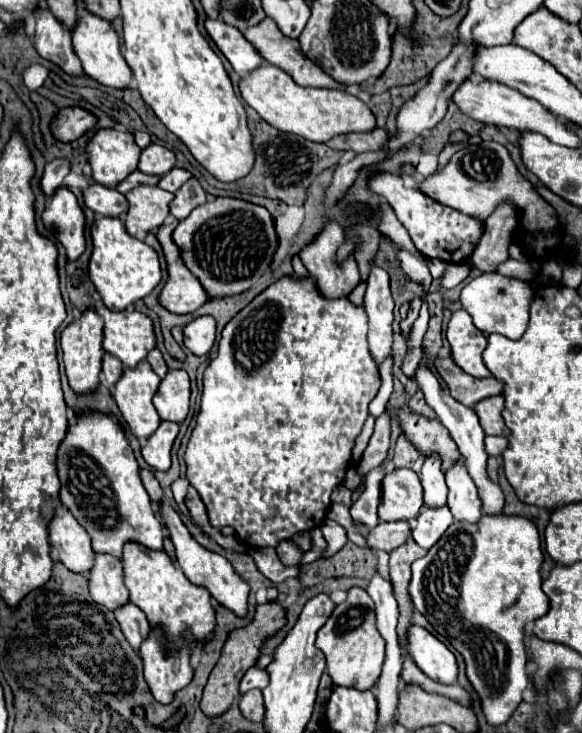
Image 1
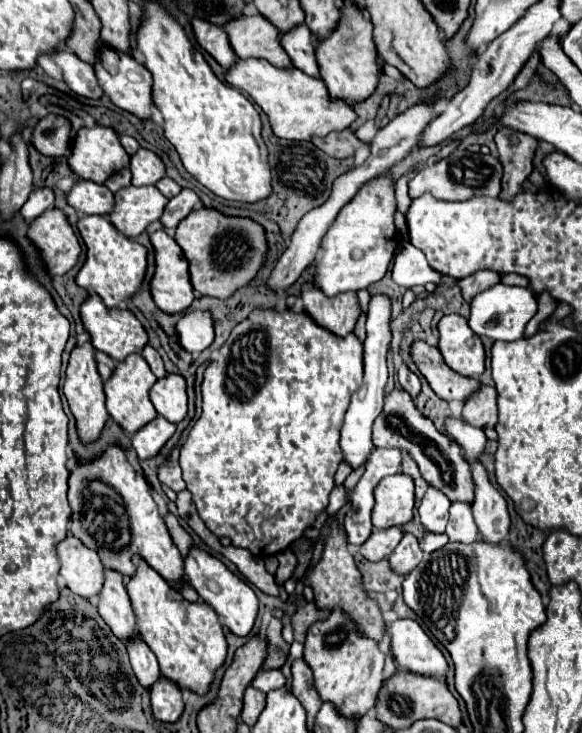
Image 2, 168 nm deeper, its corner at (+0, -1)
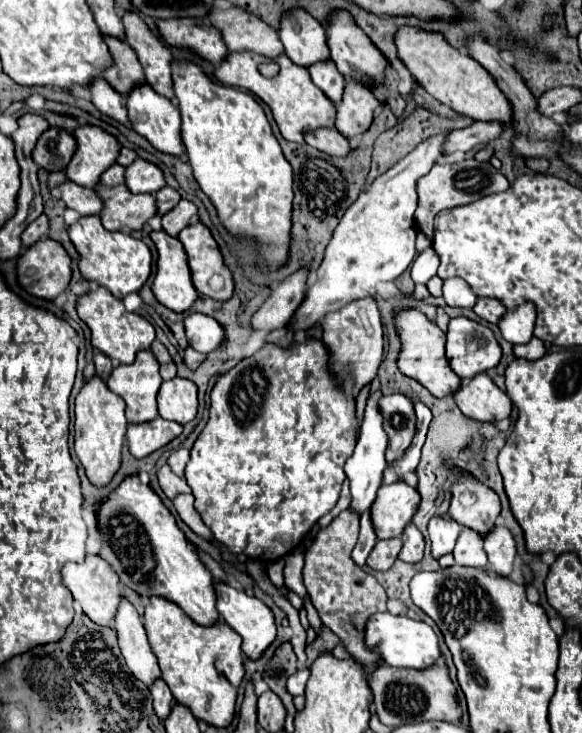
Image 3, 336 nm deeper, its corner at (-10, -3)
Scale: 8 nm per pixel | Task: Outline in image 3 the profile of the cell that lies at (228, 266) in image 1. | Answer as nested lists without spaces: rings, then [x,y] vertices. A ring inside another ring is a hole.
[[[196,221],[188,227],[184,227],[178,235],[178,239],[184,245],[184,251],[188,255],[188,267],[192,273],[192,283],[196,291],[204,297],[212,297],[218,301],[226,301],[234,295],[234,279],[230,267],[224,263],[224,255],[220,253],[220,247],[216,239],[212,237],[210,229]],[[220,275],[224,279],[224,287],[214,291],[210,287],[210,277]]]

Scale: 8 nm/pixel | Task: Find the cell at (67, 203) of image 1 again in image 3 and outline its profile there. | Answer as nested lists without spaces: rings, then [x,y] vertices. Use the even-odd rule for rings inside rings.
[[[44,237],[26,247],[18,261],[20,285],[36,297],[56,299],[70,283],[72,257],[62,243]]]

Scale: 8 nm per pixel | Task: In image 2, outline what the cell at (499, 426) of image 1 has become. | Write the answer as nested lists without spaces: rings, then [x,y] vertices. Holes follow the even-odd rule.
[[[480,385],[480,389],[466,399],[462,417],[466,423],[474,427],[496,427],[498,423],[496,389],[488,385]]]

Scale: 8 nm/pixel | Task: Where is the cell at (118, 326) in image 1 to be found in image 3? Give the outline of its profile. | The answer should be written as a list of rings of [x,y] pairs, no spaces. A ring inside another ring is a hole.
[[[92,289],[86,295],[82,295],[78,299],[78,315],[80,319],[90,327],[92,331],[92,345],[96,349],[100,349],[102,353],[106,353],[112,361],[116,363],[132,363],[134,355],[138,351],[150,349],[150,343],[156,339],[156,331],[154,327],[138,313],[130,313],[130,311],[122,311],[126,309],[122,301],[114,299],[110,295],[108,289]]]

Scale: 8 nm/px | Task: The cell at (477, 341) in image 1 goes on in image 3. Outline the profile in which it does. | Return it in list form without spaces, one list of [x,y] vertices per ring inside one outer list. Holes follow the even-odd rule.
[[[454,317],[446,331],[446,357],[462,379],[486,373],[500,363],[502,349],[492,331],[472,319]]]

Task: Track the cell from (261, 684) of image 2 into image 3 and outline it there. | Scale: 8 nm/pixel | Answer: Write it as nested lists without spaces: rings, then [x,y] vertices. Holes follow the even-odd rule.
[[[302,669],[302,671],[294,673],[294,675],[290,675],[288,681],[286,681],[286,691],[288,691],[292,697],[304,695],[304,687],[306,687],[308,677],[310,677],[310,671],[308,671],[308,669]]]

